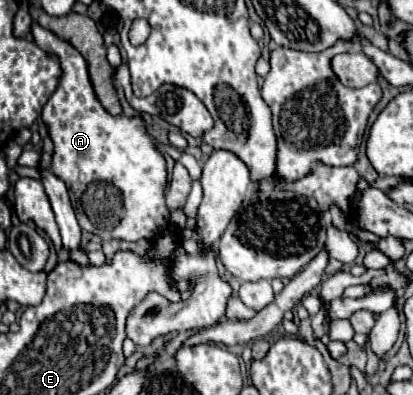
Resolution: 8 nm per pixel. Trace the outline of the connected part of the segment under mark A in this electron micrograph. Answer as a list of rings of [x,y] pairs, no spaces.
[[[32,22],[32,34],[34,42],[42,50],[58,54],[62,64],[60,86],[44,104],[42,120],[54,142],[52,174],[66,184],[82,230],[102,240],[152,240],[170,218],[164,198],[168,172],[164,154],[146,132],[144,118],[108,114],[100,100],[96,100],[82,54],[36,22]]]

